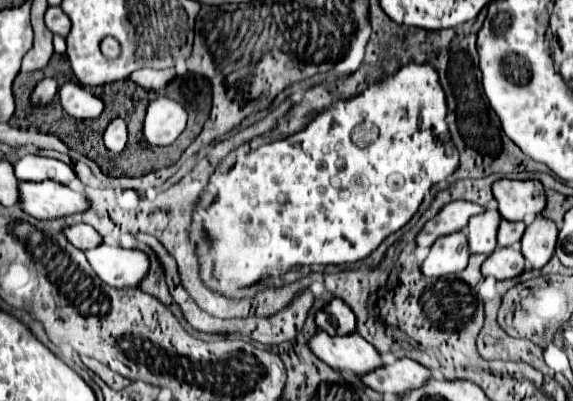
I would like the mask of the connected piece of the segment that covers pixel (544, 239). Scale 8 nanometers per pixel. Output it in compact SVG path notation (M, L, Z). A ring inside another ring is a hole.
M537 216L533 224L527 226L521 238L521 254L531 264L533 270L541 270L551 260L555 244L557 244L557 226L551 220Z

